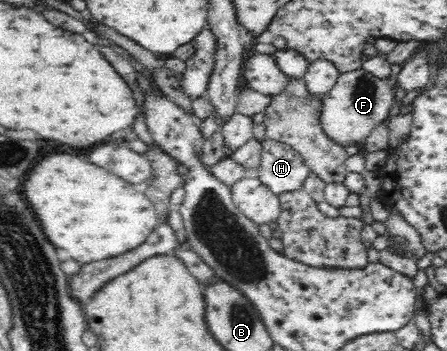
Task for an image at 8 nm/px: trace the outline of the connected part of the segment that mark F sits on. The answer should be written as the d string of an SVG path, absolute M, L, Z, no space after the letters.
M364 69L340 72L331 90L324 92L321 99L321 127L341 146L357 144L362 147L373 128L389 118L390 108L394 103L388 81L373 76Z

